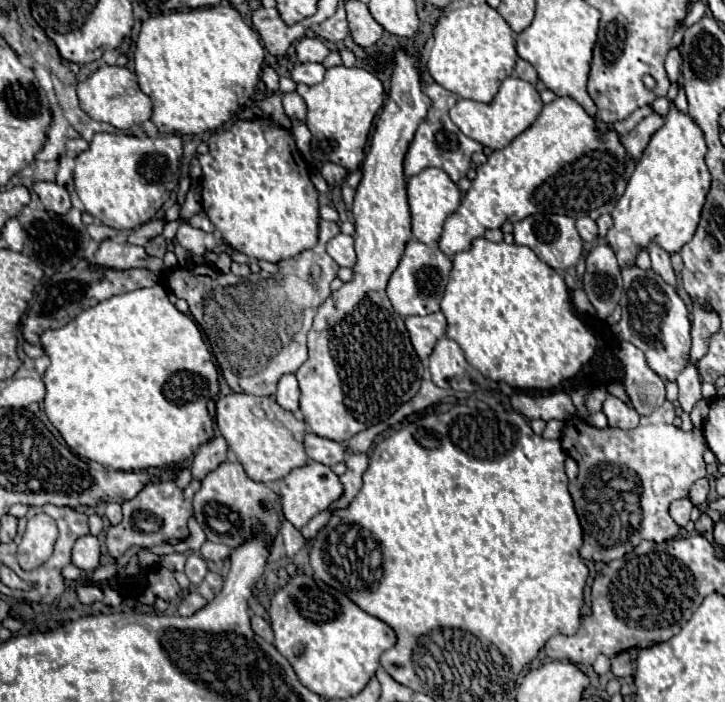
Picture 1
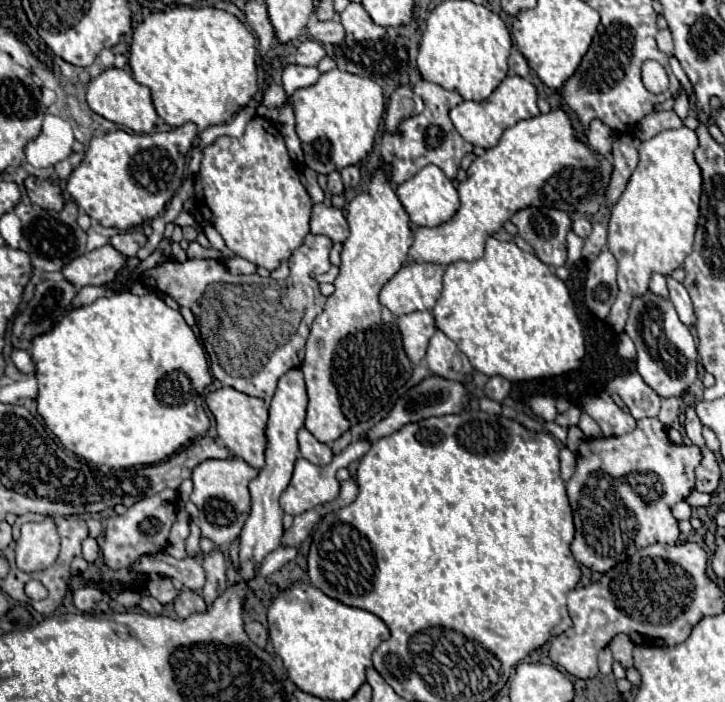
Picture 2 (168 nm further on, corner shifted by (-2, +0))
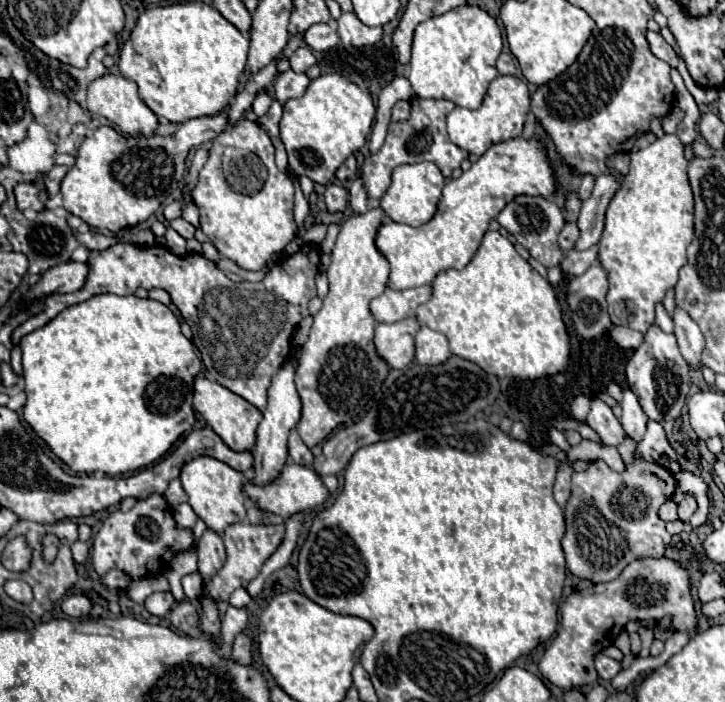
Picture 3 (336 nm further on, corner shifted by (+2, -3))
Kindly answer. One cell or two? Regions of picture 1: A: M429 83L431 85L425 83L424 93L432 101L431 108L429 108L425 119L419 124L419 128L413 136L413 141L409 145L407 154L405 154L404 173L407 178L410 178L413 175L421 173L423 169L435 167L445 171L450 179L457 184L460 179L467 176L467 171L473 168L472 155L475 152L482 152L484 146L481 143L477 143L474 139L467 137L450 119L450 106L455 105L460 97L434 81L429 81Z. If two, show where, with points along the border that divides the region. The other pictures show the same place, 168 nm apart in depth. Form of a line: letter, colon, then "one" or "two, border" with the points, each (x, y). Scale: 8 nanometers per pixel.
A: one

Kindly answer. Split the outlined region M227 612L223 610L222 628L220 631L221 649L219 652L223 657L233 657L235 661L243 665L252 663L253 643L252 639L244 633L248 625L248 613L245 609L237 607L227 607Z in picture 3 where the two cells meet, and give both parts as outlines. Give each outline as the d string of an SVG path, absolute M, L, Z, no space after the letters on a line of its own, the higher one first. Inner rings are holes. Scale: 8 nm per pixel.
M227 607L227 612L223 610L222 628L220 631L221 649L219 652L223 657L227 658L230 655L233 641L237 634L244 631L246 625L248 625L248 613L245 609L237 609L237 607Z
M241 631L241 633L237 634L237 637L235 637L235 641L233 641L229 656L233 657L235 661L242 663L243 665L249 665L249 663L252 663L252 644L252 639L250 639L244 631Z

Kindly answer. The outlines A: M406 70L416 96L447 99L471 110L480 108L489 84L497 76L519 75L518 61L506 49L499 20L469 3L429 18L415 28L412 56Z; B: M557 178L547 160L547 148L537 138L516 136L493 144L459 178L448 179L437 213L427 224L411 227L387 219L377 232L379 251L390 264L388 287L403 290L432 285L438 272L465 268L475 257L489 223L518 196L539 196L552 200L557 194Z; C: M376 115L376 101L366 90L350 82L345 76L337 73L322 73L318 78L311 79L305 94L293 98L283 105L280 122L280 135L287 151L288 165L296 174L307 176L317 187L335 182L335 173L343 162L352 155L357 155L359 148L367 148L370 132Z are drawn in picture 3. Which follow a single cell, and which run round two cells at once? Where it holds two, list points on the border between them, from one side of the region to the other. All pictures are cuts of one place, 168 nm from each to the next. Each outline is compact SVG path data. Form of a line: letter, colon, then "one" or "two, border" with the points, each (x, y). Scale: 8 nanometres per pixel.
A: two, border (505, 48), (495, 62), (499, 74)
B: one
C: one

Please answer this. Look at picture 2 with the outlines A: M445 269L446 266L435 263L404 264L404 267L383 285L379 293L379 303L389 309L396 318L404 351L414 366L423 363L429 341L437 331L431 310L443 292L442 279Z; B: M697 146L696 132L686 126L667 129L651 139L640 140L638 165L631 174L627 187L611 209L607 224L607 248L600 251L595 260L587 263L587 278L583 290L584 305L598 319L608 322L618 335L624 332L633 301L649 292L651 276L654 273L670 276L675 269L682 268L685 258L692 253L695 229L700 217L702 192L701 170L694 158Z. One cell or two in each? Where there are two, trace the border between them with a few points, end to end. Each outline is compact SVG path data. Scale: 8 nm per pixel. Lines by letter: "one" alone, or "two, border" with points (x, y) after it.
A: two, border (430, 310), (406, 312), (396, 318)
B: two, border (608, 247), (617, 263), (615, 278), (617, 293), (605, 320)

